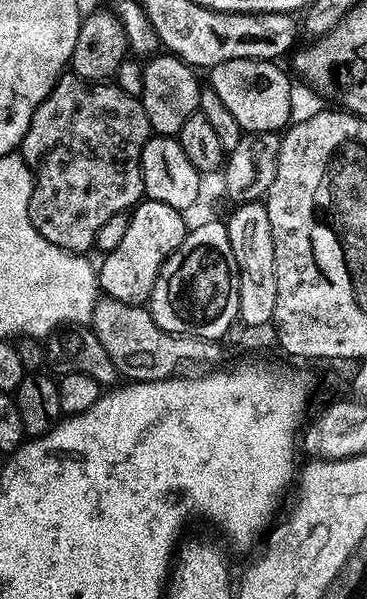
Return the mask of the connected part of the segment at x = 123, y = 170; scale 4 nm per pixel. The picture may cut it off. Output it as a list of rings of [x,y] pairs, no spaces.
[[[72,72],[62,74],[53,91],[37,106],[19,153],[33,172],[33,191],[29,201],[31,224],[51,244],[84,255],[93,250],[99,228],[111,216],[132,211],[145,194],[141,175],[141,153],[151,137],[147,112],[140,98],[123,92],[108,81],[85,81]]]

